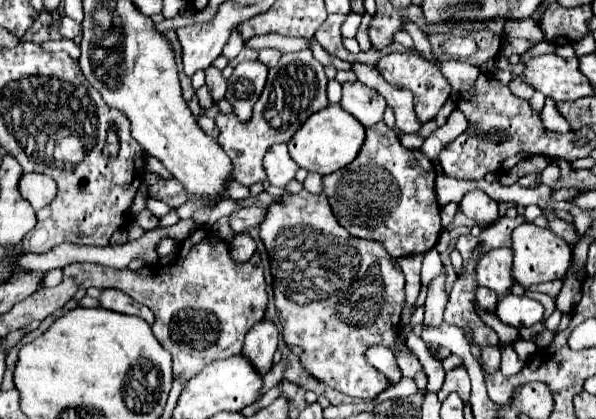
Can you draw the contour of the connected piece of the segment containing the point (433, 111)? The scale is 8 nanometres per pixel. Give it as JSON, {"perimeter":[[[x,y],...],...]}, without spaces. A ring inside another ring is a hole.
{"perimeter":[[[388,54],[384,58],[378,60],[378,68],[380,74],[384,76],[384,80],[392,86],[400,86],[406,88],[414,94],[414,110],[418,112],[418,120],[422,120],[422,124],[434,120],[434,116],[438,114],[438,110],[444,106],[444,102],[450,96],[450,82],[444,78],[444,74],[440,72],[440,68],[422,58],[422,56],[412,56],[412,54]]]}

